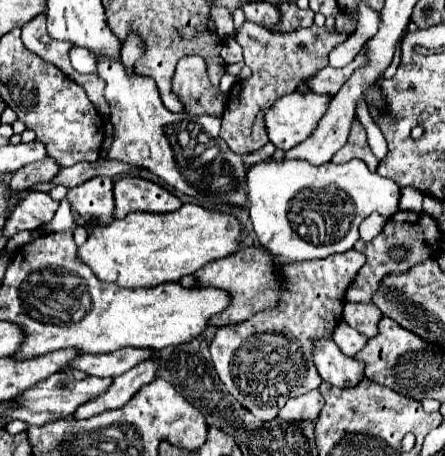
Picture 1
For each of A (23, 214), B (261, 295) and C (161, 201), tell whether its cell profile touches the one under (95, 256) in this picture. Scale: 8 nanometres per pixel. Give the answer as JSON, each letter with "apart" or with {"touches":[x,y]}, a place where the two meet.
{"A":"apart","B":{"touches":[214,260]},"C":{"touches":[148,212]}}

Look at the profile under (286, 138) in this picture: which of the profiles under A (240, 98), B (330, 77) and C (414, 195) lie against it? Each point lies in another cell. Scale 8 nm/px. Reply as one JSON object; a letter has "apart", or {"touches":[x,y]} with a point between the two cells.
{"A":{"touches":[268,108]},"B":{"touches":[319,93]},"C":"apart"}

